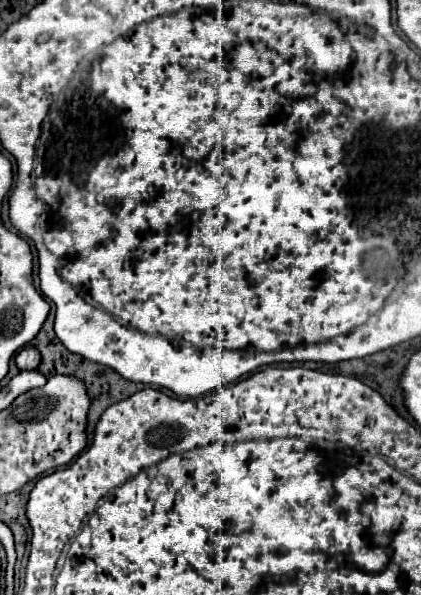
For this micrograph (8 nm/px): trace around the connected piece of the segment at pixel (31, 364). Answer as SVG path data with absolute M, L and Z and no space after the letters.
M25 346L19 354L17 354L17 366L19 370L35 370L39 366L39 360L41 360L41 354L35 346Z

